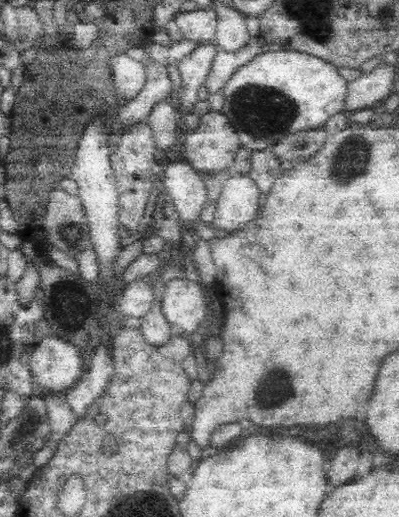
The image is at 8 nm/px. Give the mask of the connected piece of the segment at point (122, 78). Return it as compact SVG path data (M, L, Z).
M113 54L106 66L118 99L130 99L144 86L145 72L140 61L126 54Z

